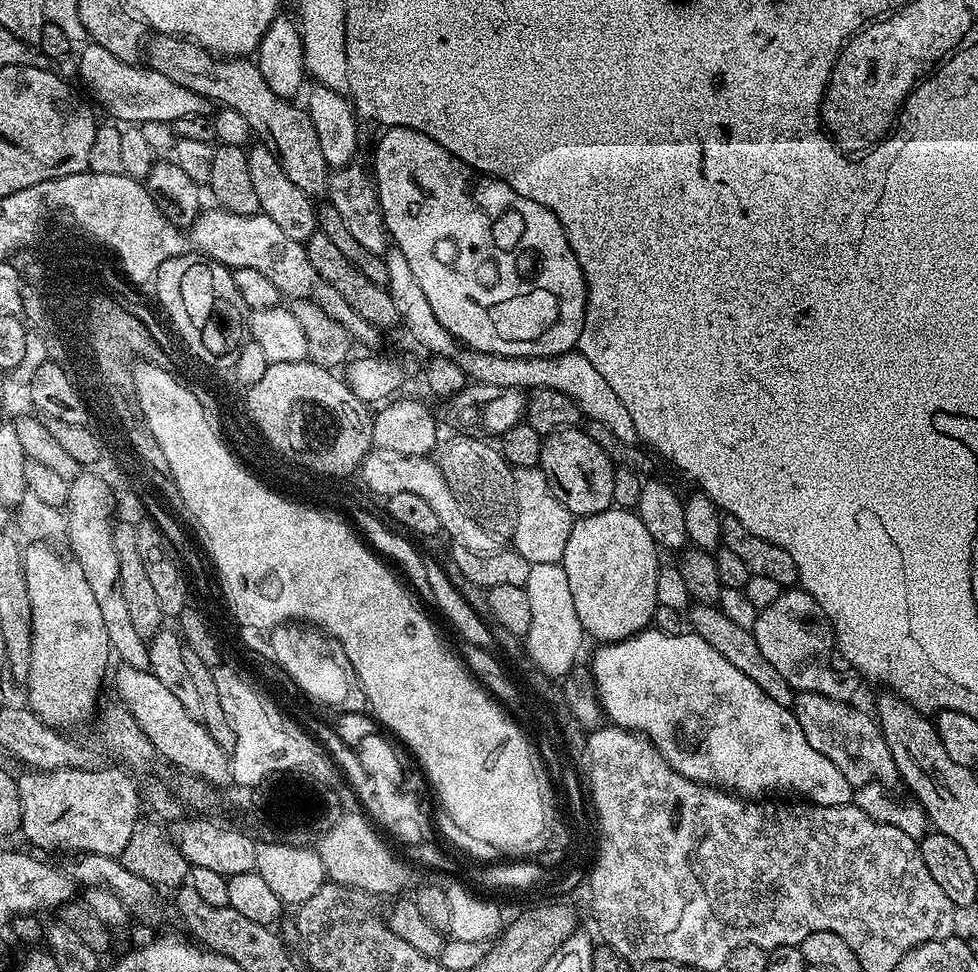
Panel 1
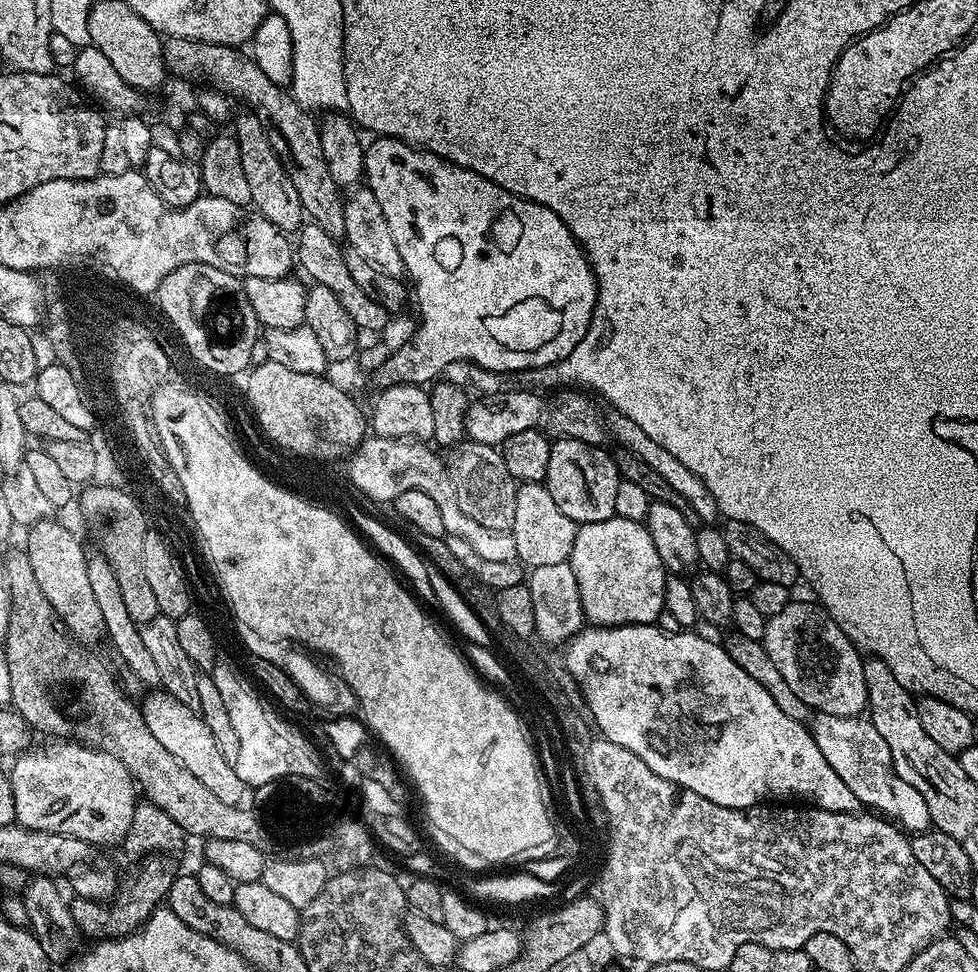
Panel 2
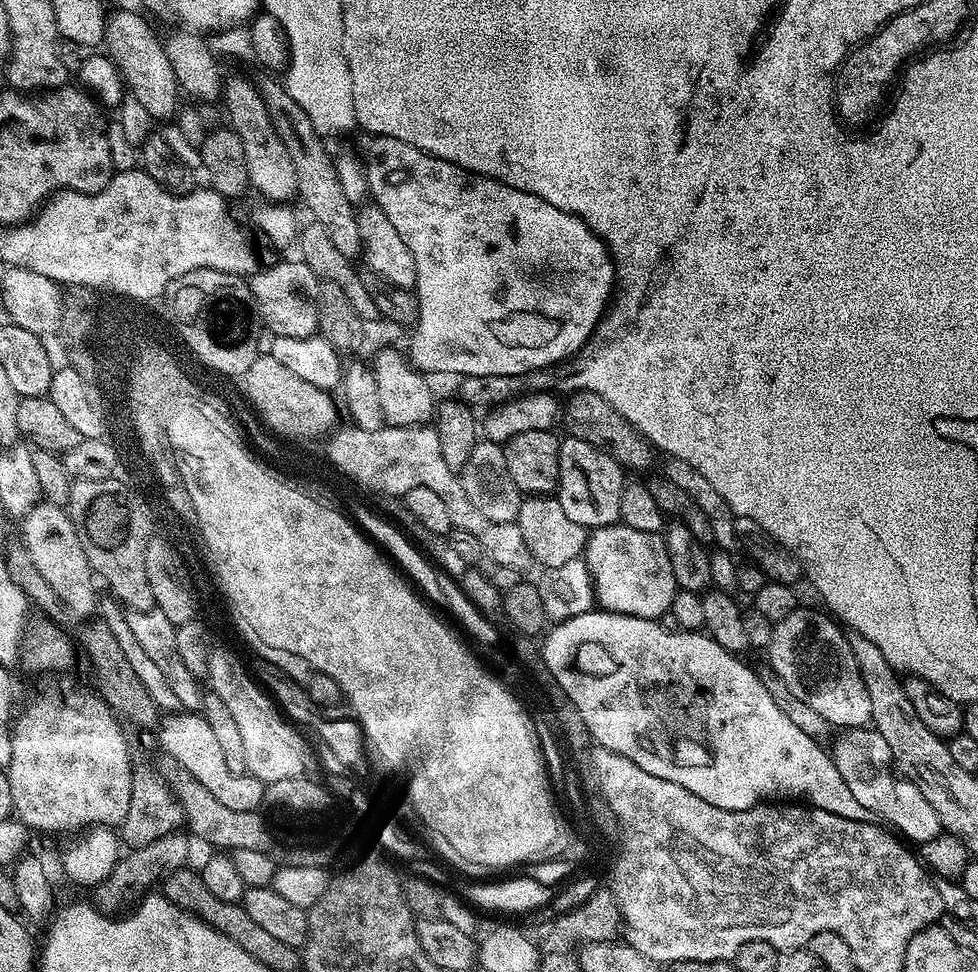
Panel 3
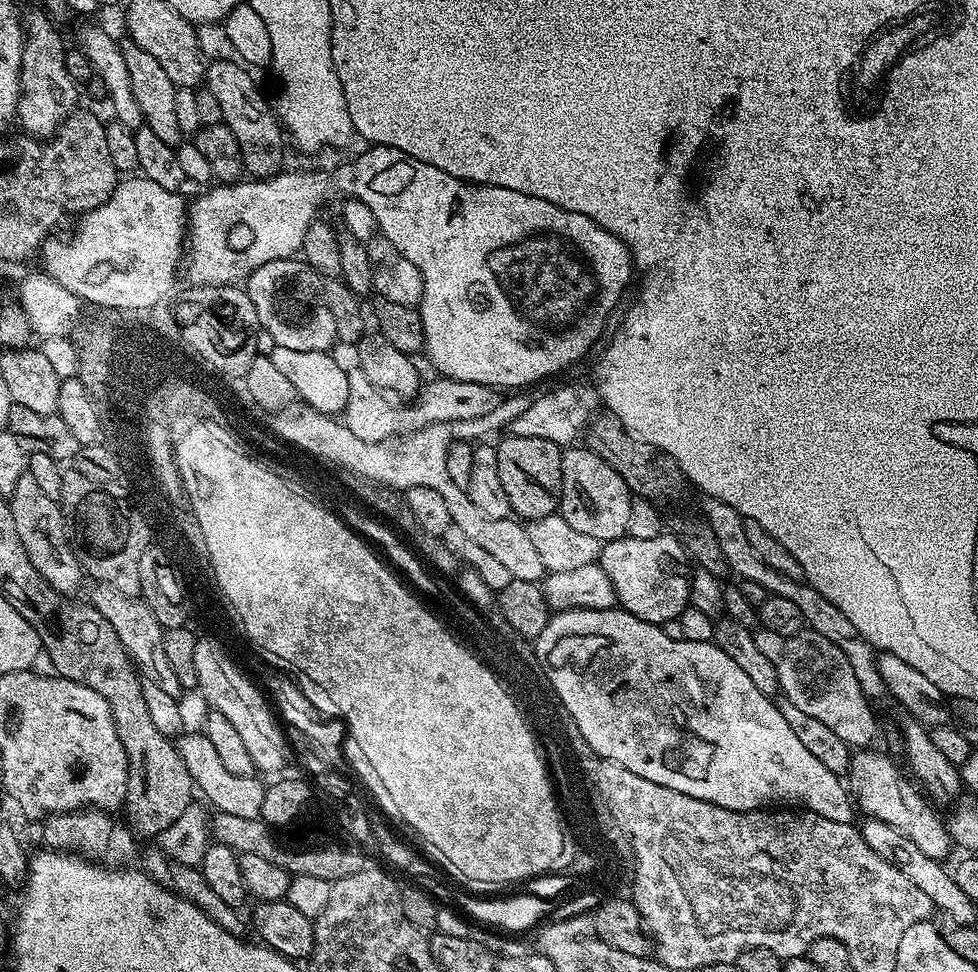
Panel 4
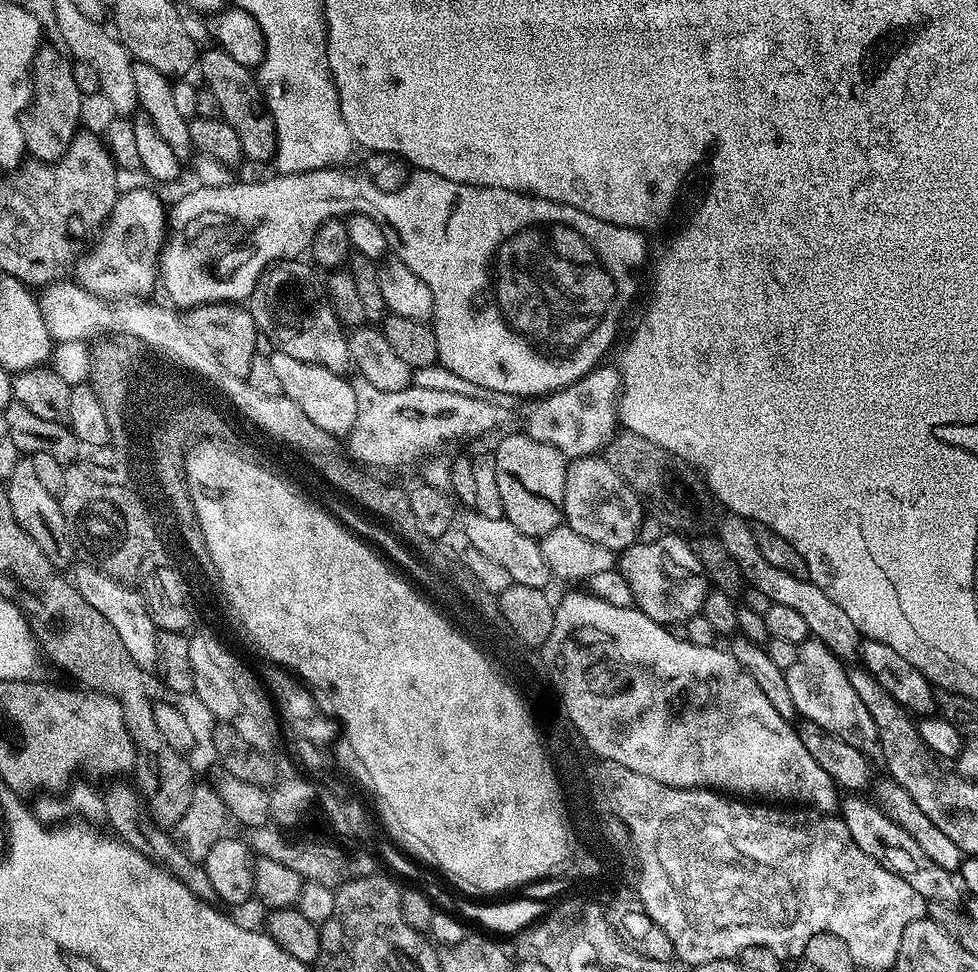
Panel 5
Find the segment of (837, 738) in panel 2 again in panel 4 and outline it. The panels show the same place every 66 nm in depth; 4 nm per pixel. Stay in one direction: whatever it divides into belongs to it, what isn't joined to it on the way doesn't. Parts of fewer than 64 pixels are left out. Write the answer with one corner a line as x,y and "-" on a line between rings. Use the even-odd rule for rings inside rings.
862,748
851,755
850,769
846,773
848,788
861,813
875,820
882,820
888,825
902,830
910,837
922,854
943,861
952,850
951,836
947,823
934,810
935,805
913,784
913,781
900,772
895,762
886,754

